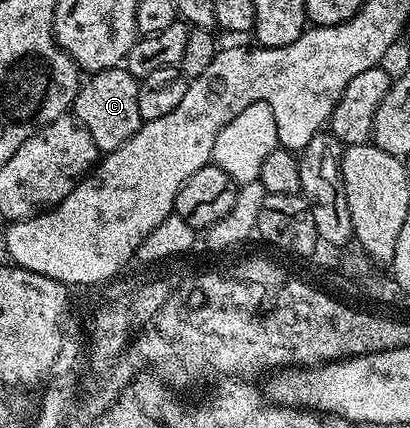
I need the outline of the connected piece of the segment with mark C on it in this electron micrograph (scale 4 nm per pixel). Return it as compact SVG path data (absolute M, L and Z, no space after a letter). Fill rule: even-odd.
M122 65L108 70L96 70L91 78L82 83L75 97L73 117L80 126L89 132L93 144L101 152L110 152L121 148L125 140L129 140L139 131L143 122L141 112L137 112L137 92L139 79L135 78Z

